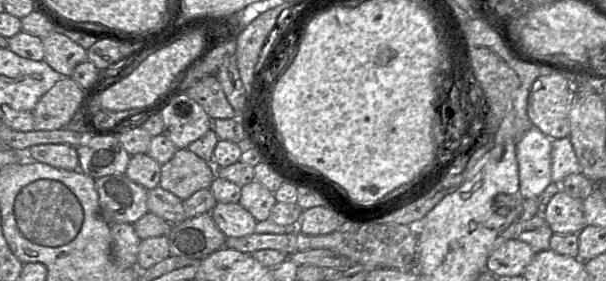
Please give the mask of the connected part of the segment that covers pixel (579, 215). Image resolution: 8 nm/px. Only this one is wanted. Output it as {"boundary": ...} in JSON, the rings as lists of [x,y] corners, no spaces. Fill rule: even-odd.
{"boundary":[[[560,190],[548,202],[544,219],[553,233],[578,234],[586,225],[583,200]]]}

